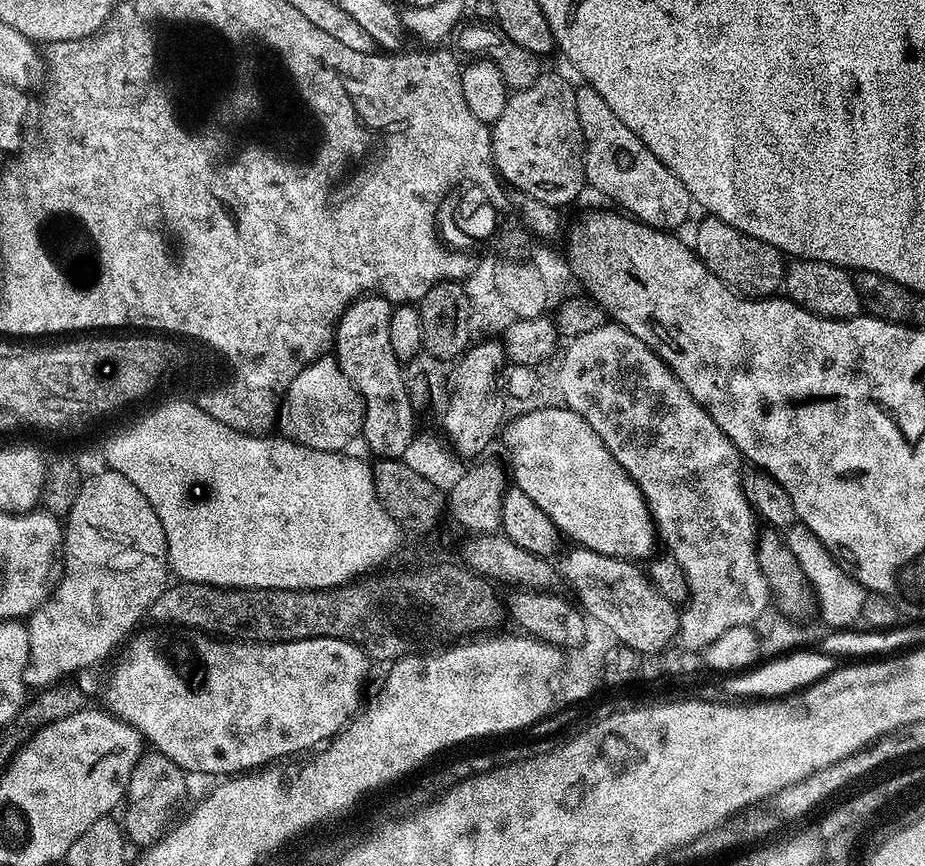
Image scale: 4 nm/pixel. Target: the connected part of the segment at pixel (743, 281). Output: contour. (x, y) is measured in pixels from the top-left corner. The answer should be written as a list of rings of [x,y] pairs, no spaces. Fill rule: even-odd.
[[[708,214],[696,228],[694,251],[701,262],[728,288],[749,298],[767,298],[781,291],[786,271],[786,257],[774,246],[734,230],[717,216]]]

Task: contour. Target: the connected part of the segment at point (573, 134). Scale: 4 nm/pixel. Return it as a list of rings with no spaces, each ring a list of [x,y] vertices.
[[[541,71],[534,86],[518,90],[509,95],[505,109],[491,125],[492,130],[492,163],[496,171],[509,185],[517,188],[517,193],[538,198],[553,206],[565,206],[580,191],[585,191],[584,179],[584,135],[582,122],[578,122],[578,102],[576,88],[564,76],[556,72]]]

